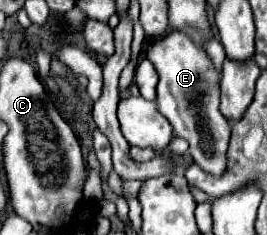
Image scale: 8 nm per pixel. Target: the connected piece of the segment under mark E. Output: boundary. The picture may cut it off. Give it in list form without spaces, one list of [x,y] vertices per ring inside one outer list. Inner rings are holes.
[[[168,33],[158,43],[148,43],[146,57],[152,59],[160,81],[156,105],[170,121],[174,133],[190,143],[190,155],[210,175],[222,175],[226,169],[226,149],[230,139],[230,125],[220,113],[220,75],[212,67],[210,57],[200,51],[186,35]]]

